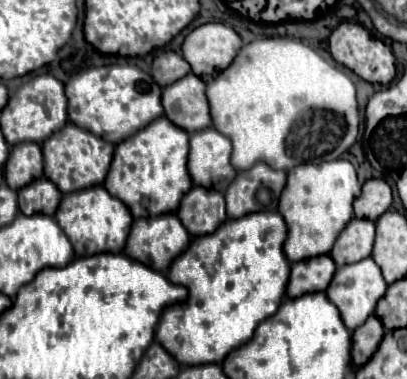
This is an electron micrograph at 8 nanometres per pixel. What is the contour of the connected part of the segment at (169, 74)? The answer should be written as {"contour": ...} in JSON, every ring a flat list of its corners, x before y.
{"contour":[[163,51,153,59,153,67,151,67,151,75,153,79,157,79,159,87,167,87,169,83,175,83,177,79,185,77,191,71,189,63,173,53,173,51]]}

